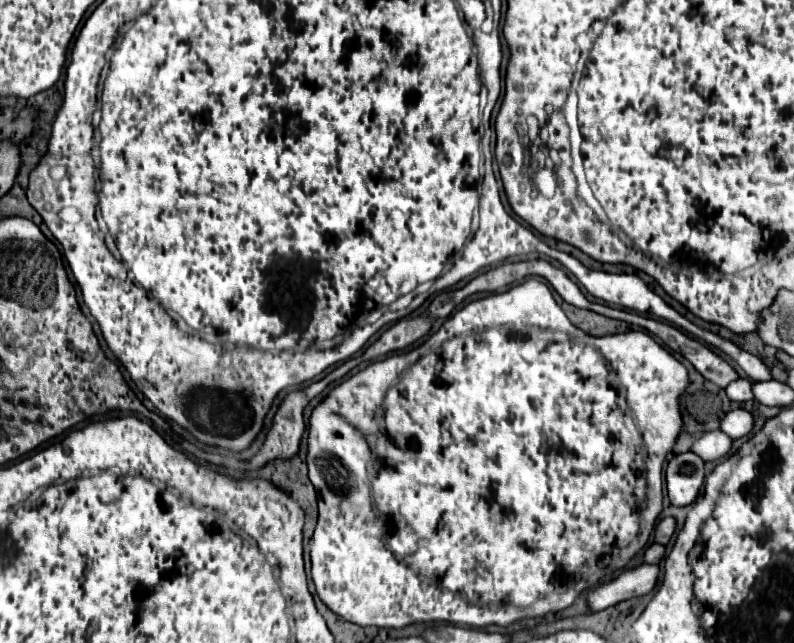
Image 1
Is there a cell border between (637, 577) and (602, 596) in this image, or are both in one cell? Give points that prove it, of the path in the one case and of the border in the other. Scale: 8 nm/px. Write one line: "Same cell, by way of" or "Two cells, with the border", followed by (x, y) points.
Same cell, by way of (620, 585)

